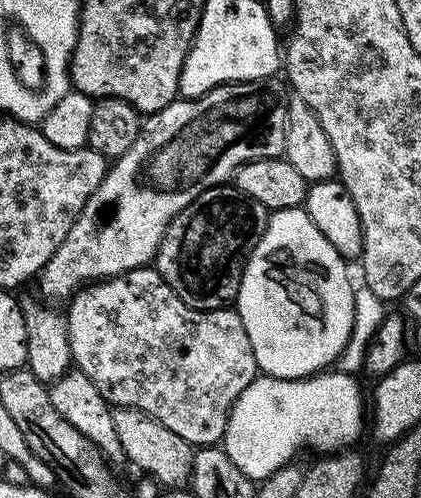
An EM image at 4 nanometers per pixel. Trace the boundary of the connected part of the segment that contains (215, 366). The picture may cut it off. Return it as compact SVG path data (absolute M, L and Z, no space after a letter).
M154 266L87 283L73 293L72 299L70 309L64 312L70 359L77 371L92 378L106 401L118 408L139 408L168 426L172 434L180 434L191 446L214 446L225 437L230 408L256 372L254 355L240 340L238 345L237 338L230 333L244 333L244 322L237 310L230 306L209 312L190 308Z

